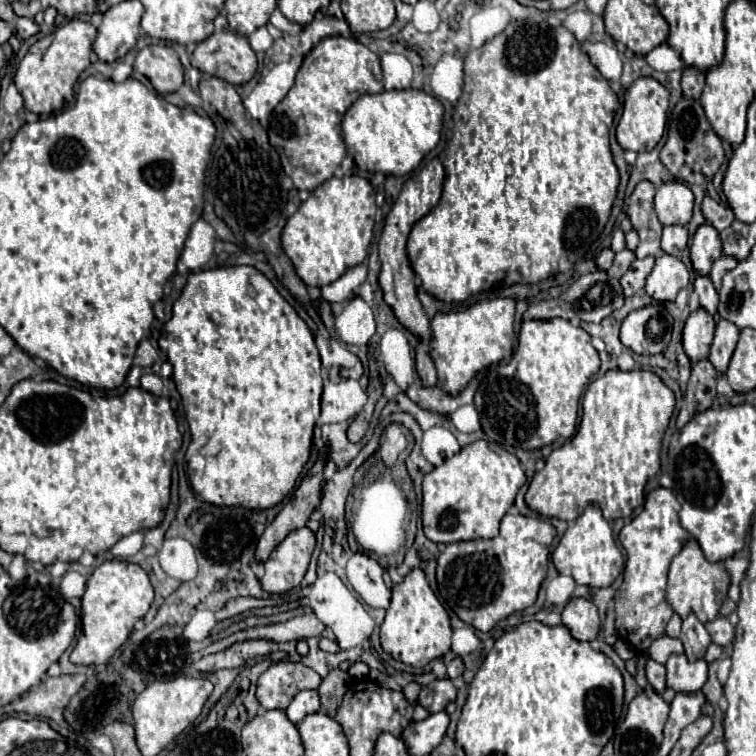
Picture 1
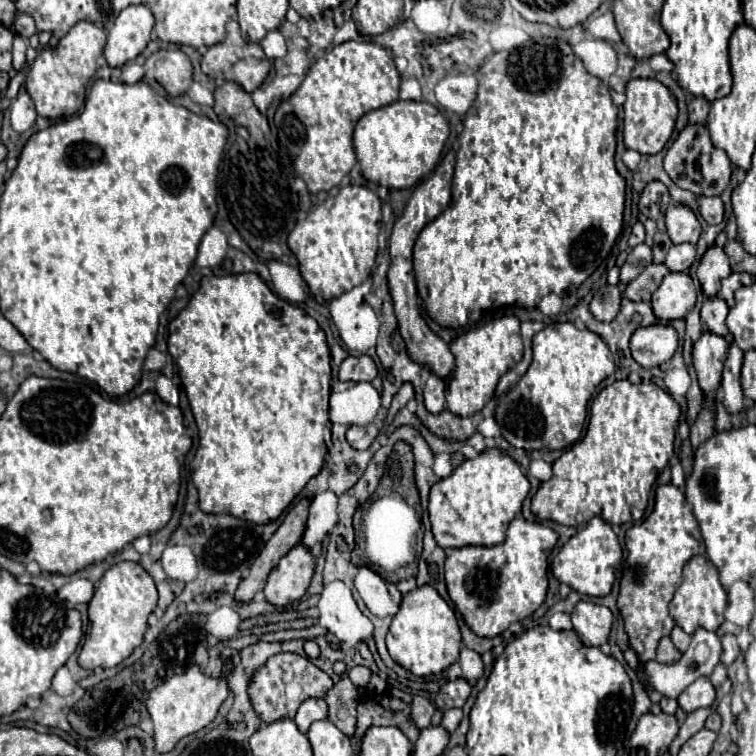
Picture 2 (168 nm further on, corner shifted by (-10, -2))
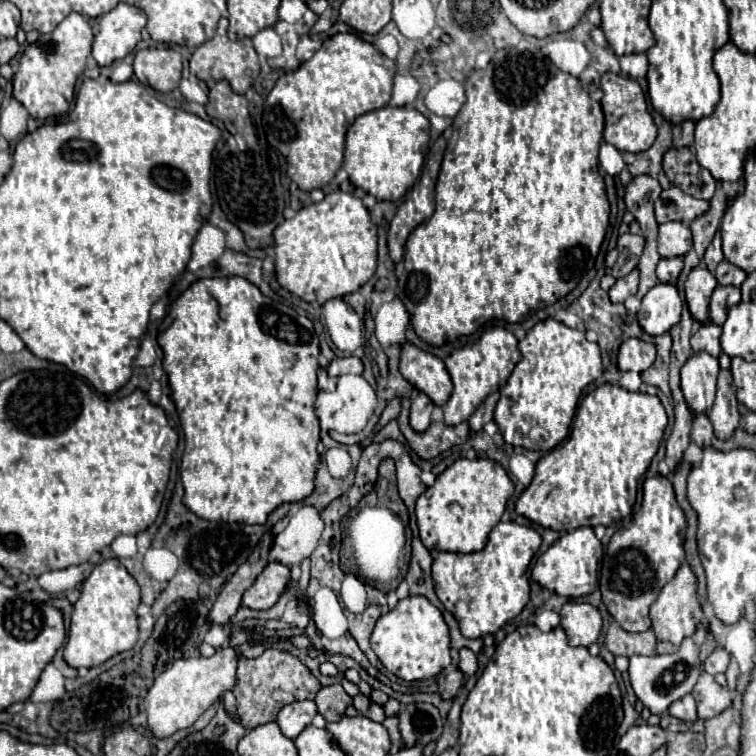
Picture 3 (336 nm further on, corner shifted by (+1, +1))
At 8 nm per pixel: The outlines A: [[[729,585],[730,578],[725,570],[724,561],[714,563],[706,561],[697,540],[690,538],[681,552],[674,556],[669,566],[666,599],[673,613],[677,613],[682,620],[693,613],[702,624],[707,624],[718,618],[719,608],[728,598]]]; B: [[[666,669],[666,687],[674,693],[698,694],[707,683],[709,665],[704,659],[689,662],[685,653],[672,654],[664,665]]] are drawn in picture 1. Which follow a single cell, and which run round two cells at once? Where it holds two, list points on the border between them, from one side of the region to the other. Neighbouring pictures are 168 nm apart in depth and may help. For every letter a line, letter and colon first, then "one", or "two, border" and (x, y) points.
A: one
B: one

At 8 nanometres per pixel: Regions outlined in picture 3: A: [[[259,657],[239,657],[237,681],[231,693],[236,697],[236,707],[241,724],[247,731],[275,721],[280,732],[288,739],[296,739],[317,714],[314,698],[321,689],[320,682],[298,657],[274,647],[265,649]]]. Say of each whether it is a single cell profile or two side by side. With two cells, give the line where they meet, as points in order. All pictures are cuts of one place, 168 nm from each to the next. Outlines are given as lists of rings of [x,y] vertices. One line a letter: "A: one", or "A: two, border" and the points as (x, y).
A: two, border (313, 700), (296, 700), (286, 704), (277, 713), (275, 720)

